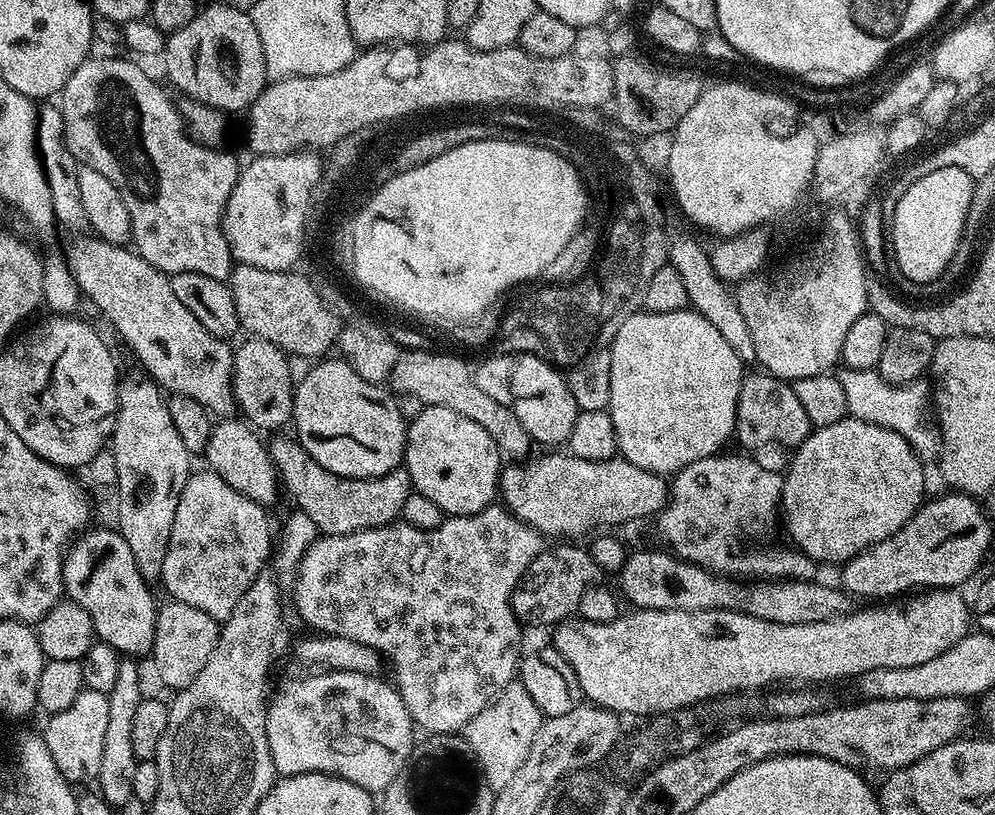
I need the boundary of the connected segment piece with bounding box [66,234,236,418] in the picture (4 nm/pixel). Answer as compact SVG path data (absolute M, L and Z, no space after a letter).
M84 234L66 251L68 267L81 293L92 299L92 304L116 327L116 332L132 347L134 355L140 359L145 373L160 385L165 393L173 396L194 398L216 418L228 418L236 408L232 393L233 345L225 337L215 336L174 298L174 286L165 273L159 272L150 262L146 262L131 247L111 244L92 234Z

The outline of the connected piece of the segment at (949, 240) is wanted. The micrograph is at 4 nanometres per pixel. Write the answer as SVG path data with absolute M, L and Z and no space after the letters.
M946 166L918 178L898 202L890 218L890 252L896 255L899 275L914 284L928 284L936 280L947 268L963 234L974 177L964 168Z

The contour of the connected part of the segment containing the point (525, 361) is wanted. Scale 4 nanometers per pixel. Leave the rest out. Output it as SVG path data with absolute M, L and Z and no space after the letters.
M520 356L513 363L510 374L510 394L512 413L522 422L522 430L537 445L567 445L570 430L574 430L574 422L581 412L574 402L574 394L570 394L568 377L555 364L548 364L537 356Z

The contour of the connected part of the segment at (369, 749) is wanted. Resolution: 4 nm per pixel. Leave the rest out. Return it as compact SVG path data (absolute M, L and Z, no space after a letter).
M327 670L313 673L313 676L300 676L282 685L280 693L271 697L266 718L266 738L270 742L270 754L277 775L285 777L303 772L327 772L329 776L345 778L368 776L371 791L383 793L390 782L394 782L394 778L404 771L414 747L414 725L402 698L395 687L387 679L380 680L379 675Z

